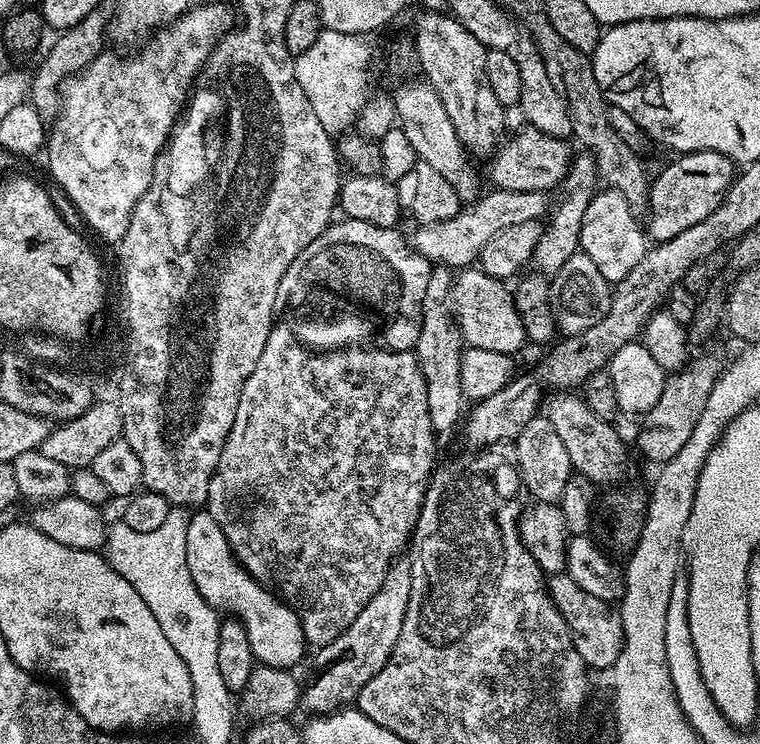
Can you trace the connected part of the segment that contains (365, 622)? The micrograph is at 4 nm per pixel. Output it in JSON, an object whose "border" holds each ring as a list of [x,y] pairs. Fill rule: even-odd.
{"border":[[[406,558],[394,560],[389,565],[380,588],[368,600],[366,606],[359,611],[358,618],[354,618],[354,622],[350,622],[350,626],[346,626],[346,630],[342,634],[338,634],[338,638],[334,638],[334,642],[323,645],[317,651],[320,653],[316,656],[316,673],[313,674],[309,684],[303,685],[300,694],[299,707],[301,709],[305,708],[306,711],[312,712],[308,714],[327,714],[351,705],[355,701],[362,686],[366,686],[366,682],[370,682],[370,678],[374,678],[374,674],[378,674],[378,670],[382,670],[386,666],[386,662],[398,642],[398,634],[402,634],[402,622],[405,618],[406,606],[409,604],[411,585],[411,561]]]}

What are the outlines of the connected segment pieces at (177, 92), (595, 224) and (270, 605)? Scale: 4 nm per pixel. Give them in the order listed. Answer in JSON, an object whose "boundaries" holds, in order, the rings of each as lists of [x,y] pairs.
{"boundaries":[[[[197,3],[195,8],[189,8],[183,16],[177,16],[167,26],[161,27],[151,37],[153,40],[149,39],[139,49],[141,52],[137,56],[115,56],[111,50],[105,50],[89,62],[87,68],[61,84],[60,112],[51,121],[47,133],[48,168],[53,178],[60,183],[61,190],[80,211],[81,218],[106,243],[119,245],[120,239],[126,234],[134,206],[150,186],[154,162],[168,143],[206,58],[210,58],[216,43],[233,24],[233,9],[231,12],[224,4]]],[[[615,190],[597,191],[590,206],[586,206],[580,231],[580,251],[588,255],[594,266],[598,266],[602,278],[610,282],[621,280],[634,270],[634,266],[638,266],[638,262],[642,262],[642,254],[648,251],[650,244],[641,221],[639,224],[636,220],[639,220],[637,213],[630,210],[626,198]]],[[[196,510],[189,515],[186,566],[190,566],[190,578],[194,578],[198,594],[206,598],[210,607],[231,614],[242,622],[250,650],[259,663],[289,670],[297,667],[295,664],[304,656],[306,641],[296,611],[245,571],[232,553],[232,547],[228,545],[218,522],[214,522],[207,510]]]]}

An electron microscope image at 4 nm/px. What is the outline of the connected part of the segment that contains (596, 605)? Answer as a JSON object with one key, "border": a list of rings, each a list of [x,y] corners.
{"border":[[[567,574],[549,575],[546,587],[558,614],[562,614],[572,635],[572,645],[578,650],[584,663],[592,670],[596,670],[596,668],[611,669],[624,645],[624,631],[619,611],[611,603],[586,593]]]}

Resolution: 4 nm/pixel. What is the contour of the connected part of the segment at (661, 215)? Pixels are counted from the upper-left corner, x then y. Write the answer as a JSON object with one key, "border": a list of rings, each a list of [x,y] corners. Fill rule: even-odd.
{"border":[[[686,152],[675,159],[657,176],[655,173],[648,189],[646,232],[656,242],[674,238],[674,234],[682,234],[694,222],[702,222],[702,218],[714,214],[734,179],[732,160],[717,152]]]}

